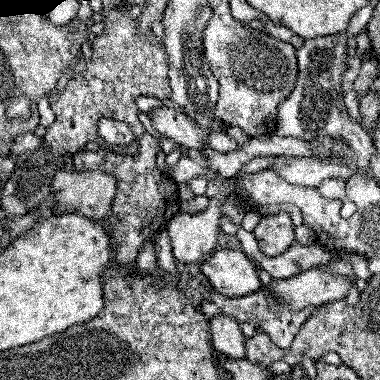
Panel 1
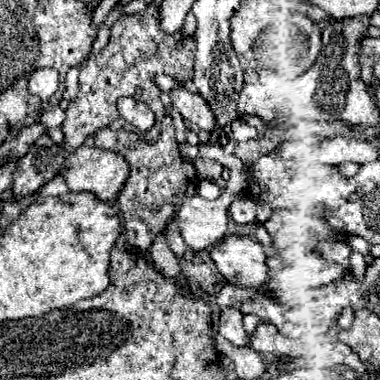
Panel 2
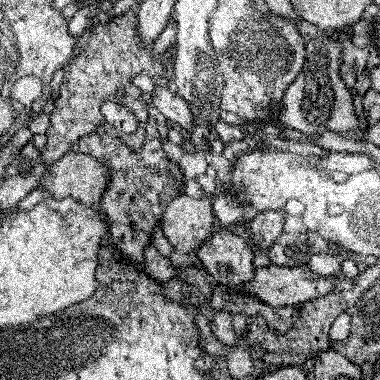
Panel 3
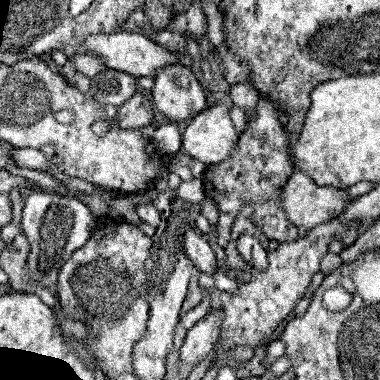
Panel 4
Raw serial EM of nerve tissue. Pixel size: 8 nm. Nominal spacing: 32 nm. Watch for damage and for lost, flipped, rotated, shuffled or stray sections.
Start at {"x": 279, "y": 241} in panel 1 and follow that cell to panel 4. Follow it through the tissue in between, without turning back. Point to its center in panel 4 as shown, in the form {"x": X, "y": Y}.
{"x": 136, "y": 113}

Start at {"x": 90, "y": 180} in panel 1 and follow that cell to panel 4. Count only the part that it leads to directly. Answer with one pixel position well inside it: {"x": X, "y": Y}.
{"x": 307, "y": 203}

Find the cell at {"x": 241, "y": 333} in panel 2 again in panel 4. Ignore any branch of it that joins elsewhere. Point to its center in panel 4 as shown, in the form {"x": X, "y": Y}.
{"x": 197, "y": 24}

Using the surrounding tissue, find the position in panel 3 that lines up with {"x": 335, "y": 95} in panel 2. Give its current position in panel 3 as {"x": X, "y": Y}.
{"x": 322, "y": 106}

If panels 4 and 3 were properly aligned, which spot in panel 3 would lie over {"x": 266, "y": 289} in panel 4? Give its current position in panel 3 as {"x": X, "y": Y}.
{"x": 98, "y": 84}

